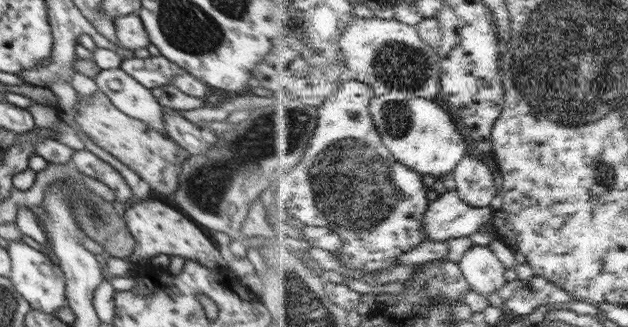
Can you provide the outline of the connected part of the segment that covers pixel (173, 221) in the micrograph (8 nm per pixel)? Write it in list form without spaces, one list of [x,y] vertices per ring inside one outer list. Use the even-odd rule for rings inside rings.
[[[161,201],[135,203],[125,211],[125,221],[129,225],[129,232],[136,241],[133,253],[133,259],[136,261],[145,262],[156,255],[165,254],[170,257],[183,257],[186,261],[195,261],[203,267],[214,270],[221,266],[227,266],[213,238],[206,237],[205,233],[191,219],[181,215],[173,207],[163,205]]]

